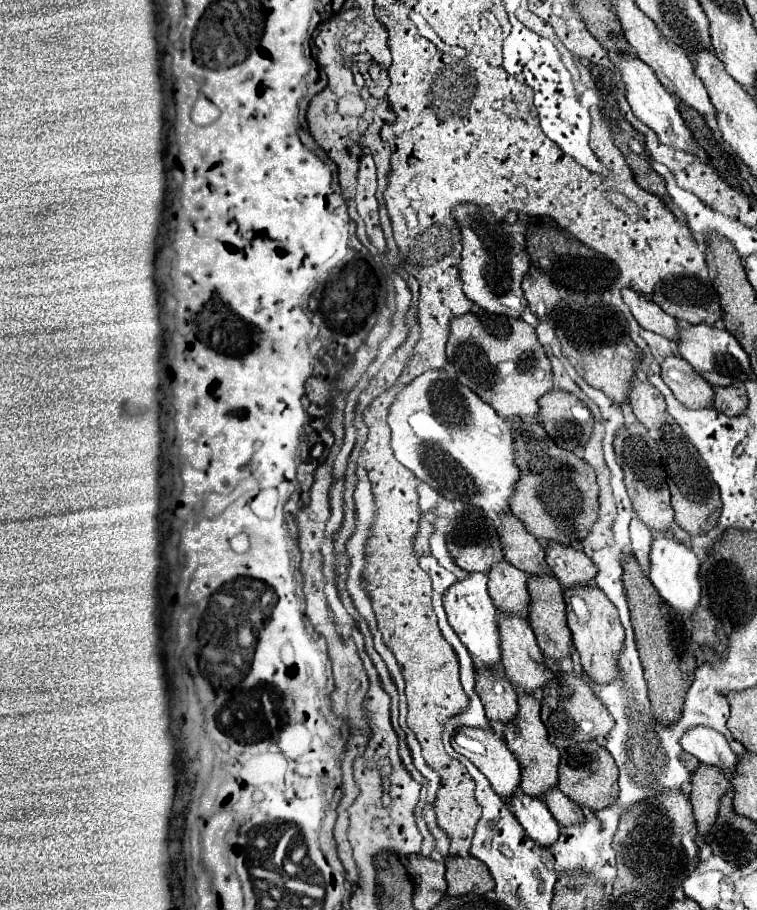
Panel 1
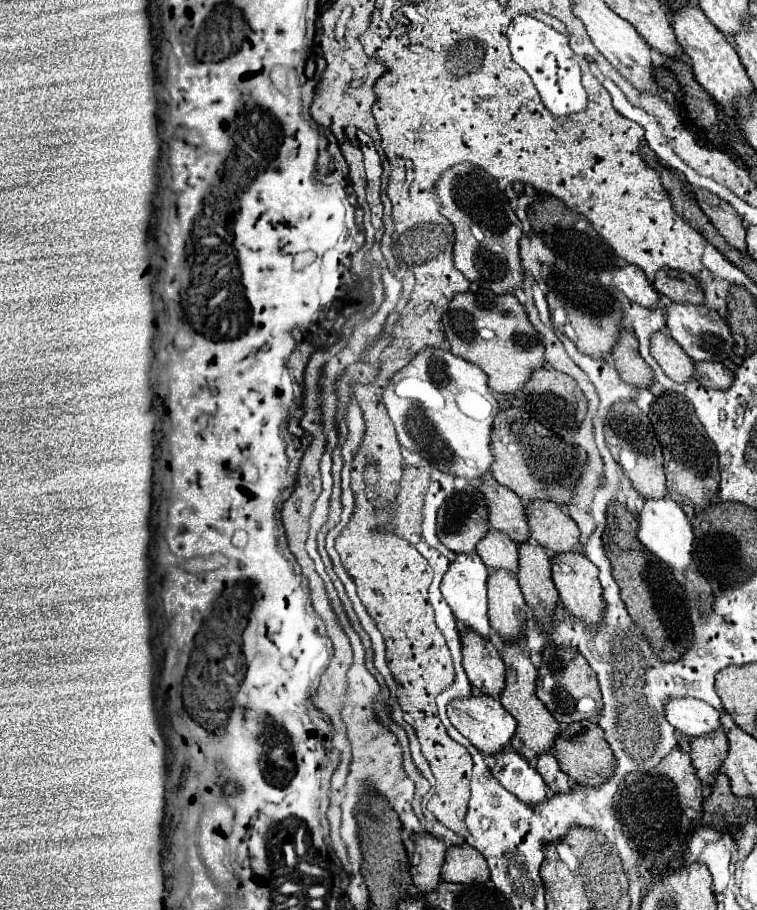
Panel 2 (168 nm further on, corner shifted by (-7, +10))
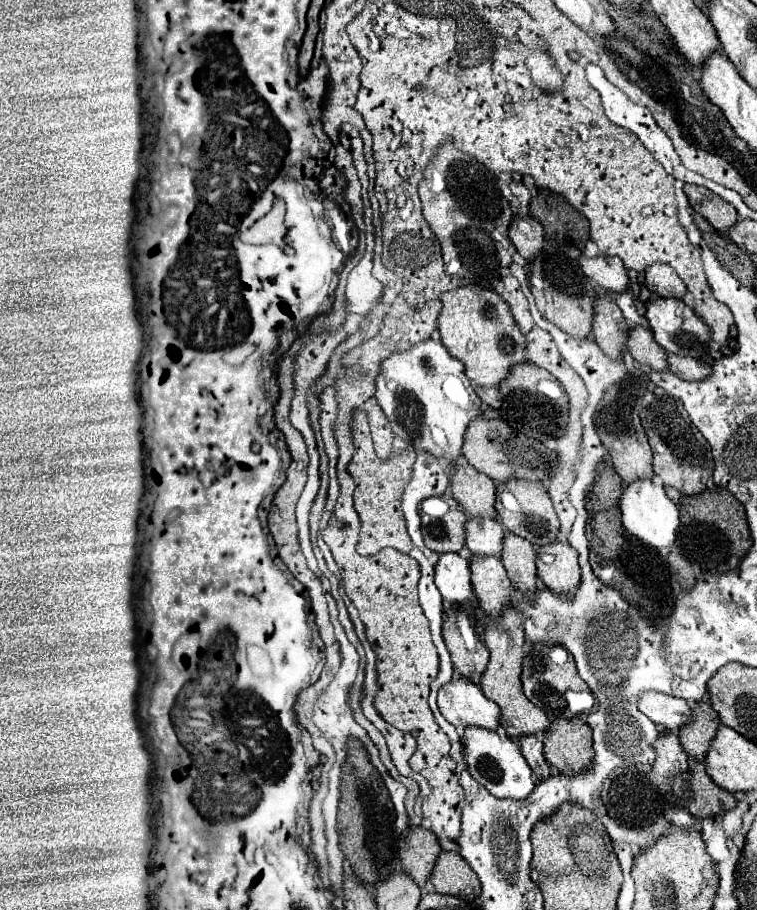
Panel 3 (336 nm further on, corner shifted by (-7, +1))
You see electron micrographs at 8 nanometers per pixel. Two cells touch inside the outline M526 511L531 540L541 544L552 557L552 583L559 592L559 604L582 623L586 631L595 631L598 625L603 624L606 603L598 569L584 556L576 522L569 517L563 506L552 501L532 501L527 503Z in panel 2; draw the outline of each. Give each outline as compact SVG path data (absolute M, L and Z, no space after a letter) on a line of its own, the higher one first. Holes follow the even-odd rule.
M535 500L527 503L526 511L531 540L541 544L551 557L559 553L583 552L580 530L563 506Z
M583 552L559 553L559 556L552 557L552 583L559 592L559 604L567 609L570 616L582 623L588 632L595 631L598 625L603 624L606 613L598 574L595 564L591 563Z

